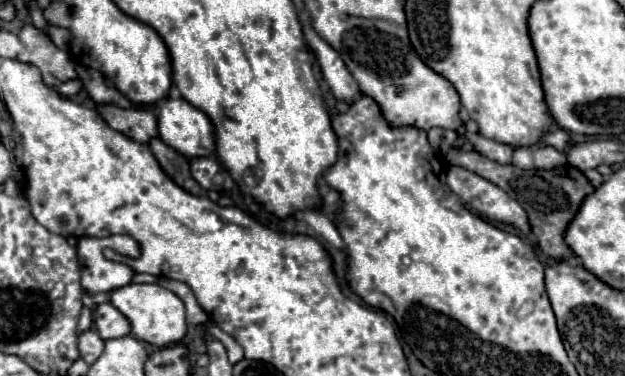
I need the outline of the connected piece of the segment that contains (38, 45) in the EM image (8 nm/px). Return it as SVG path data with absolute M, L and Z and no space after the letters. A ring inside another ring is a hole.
M24 24L18 38L22 44L18 60L38 66L48 86L56 86L58 82L66 82L78 76L70 62L70 56L54 46L46 30L36 28L34 24Z

